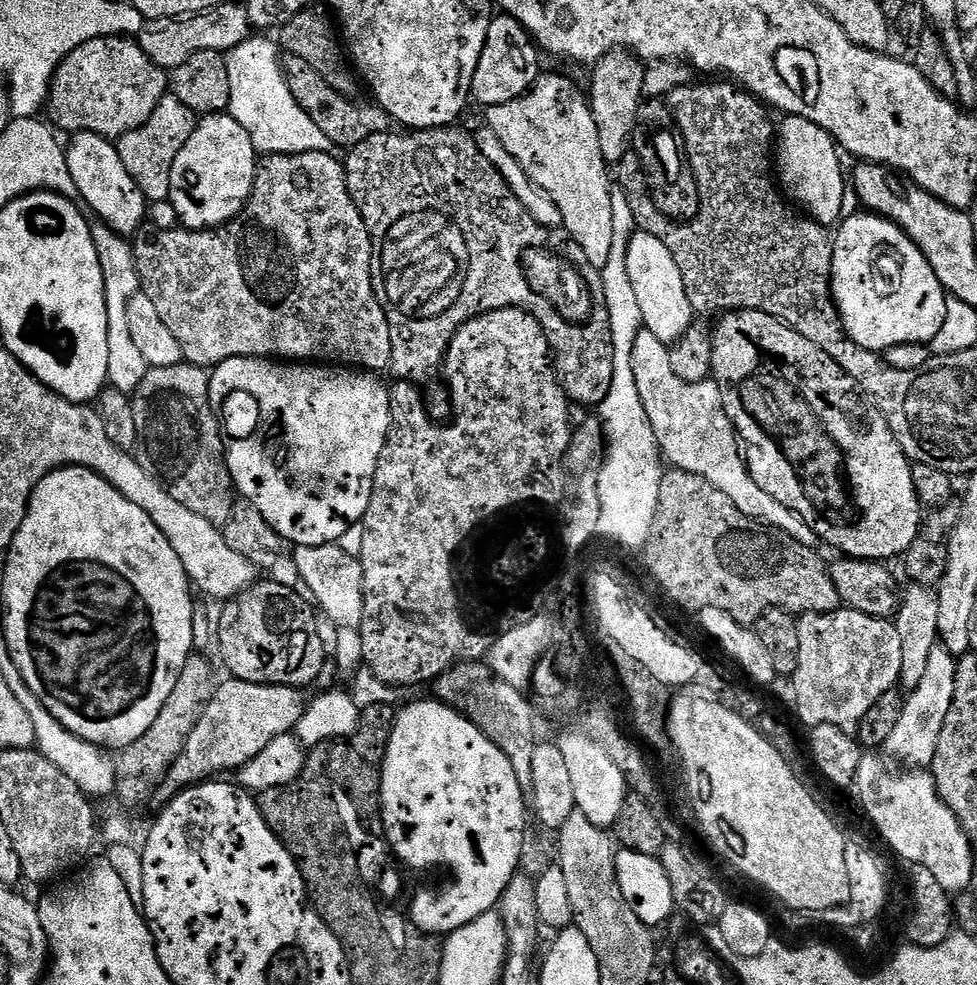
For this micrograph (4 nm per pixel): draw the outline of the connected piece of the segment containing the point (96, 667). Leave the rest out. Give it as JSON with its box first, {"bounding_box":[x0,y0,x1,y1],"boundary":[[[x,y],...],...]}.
{"bounding_box":[4,466,194,750],"boundary":[[[69,466],[48,473],[38,482],[38,486],[32,491],[26,518],[16,531],[16,537],[12,547],[7,549],[6,556],[8,565],[4,568],[4,640],[8,643],[12,660],[25,682],[32,688],[44,691],[44,704],[48,707],[45,709],[74,735],[109,750],[123,750],[138,742],[138,738],[142,738],[142,734],[146,734],[146,730],[154,726],[154,718],[162,714],[162,706],[166,698],[170,698],[170,690],[174,690],[180,671],[194,652],[193,589],[166,534],[162,534],[162,530],[154,526],[150,514],[146,514],[142,506],[134,506],[134,502],[130,502],[130,498],[122,495],[106,478],[102,478],[97,472],[91,472],[89,468]]]}

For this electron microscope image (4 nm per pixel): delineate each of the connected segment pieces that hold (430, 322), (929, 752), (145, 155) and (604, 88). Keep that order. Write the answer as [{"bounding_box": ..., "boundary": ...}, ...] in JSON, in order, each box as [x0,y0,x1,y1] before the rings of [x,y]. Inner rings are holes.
[{"bounding_box":[346,126,614,406],"boundary":[[[449,126],[447,128],[430,128],[427,130],[412,130],[408,136],[387,136],[387,131],[381,130],[369,140],[363,140],[356,148],[347,153],[346,175],[348,178],[348,195],[356,203],[357,210],[362,214],[366,222],[366,230],[372,239],[372,285],[376,291],[378,302],[384,308],[384,313],[390,326],[390,342],[392,343],[392,362],[390,372],[396,375],[395,379],[400,382],[407,382],[417,386],[424,386],[427,380],[432,380],[441,371],[444,357],[449,345],[457,339],[457,332],[468,320],[475,316],[484,316],[494,310],[503,308],[523,308],[526,312],[531,312],[537,322],[542,326],[542,330],[548,339],[551,359],[554,361],[556,378],[560,382],[560,388],[574,404],[585,406],[599,406],[610,394],[610,382],[614,378],[614,346],[612,345],[612,335],[610,334],[610,322],[607,311],[600,310],[593,315],[586,324],[567,324],[563,318],[557,314],[556,309],[550,307],[547,302],[538,294],[530,290],[530,286],[524,277],[524,267],[520,265],[520,257],[530,248],[544,248],[552,240],[553,233],[549,229],[542,227],[514,198],[510,186],[498,174],[495,164],[489,157],[485,156],[483,147],[468,132],[463,132],[460,126]]]},{"bounding_box":[884,643,957,766],"boundary":[[[936,643],[930,650],[926,671],[922,682],[907,693],[902,710],[902,718],[894,725],[894,731],[884,743],[885,753],[893,752],[904,760],[909,760],[912,766],[931,765],[934,750],[938,750],[938,738],[942,734],[942,726],[946,726],[946,714],[950,714],[950,702],[954,698],[954,682],[956,681],[957,657],[950,654],[944,645]]]},{"bounding_box":[115,94,198,202],"boundary":[[[169,94],[162,98],[158,110],[154,110],[154,114],[150,114],[150,118],[143,126],[138,130],[130,130],[130,134],[121,136],[115,141],[118,154],[122,158],[122,166],[126,166],[130,178],[134,178],[134,182],[138,186],[138,190],[142,190],[145,200],[149,202],[168,200],[170,194],[170,170],[174,166],[174,158],[178,158],[178,150],[182,150],[186,146],[190,134],[194,134],[197,123],[198,117],[196,113],[191,112],[186,106],[182,106],[182,102],[178,102],[176,96]]]},{"bounding_box":[588,49,647,166],"boundary":[[[616,49],[597,60],[591,72],[588,97],[595,125],[598,126],[599,146],[604,160],[610,166],[616,166],[629,153],[631,147],[634,122],[646,94],[644,84],[647,67],[631,53]]]}]

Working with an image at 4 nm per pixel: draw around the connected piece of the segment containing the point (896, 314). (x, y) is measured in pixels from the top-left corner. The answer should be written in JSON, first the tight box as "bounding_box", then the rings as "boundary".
{"bounding_box":[832,210,948,354],"boundary":[[[860,210],[857,216],[846,220],[835,229],[832,241],[832,299],[840,312],[845,334],[858,346],[881,354],[903,344],[931,345],[934,334],[938,334],[942,322],[946,322],[948,296],[922,250],[918,250],[915,242],[885,216]]]}

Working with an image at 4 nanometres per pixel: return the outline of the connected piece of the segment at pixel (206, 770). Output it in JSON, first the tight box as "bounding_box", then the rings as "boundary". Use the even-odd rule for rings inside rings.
{"bounding_box":[158,678,304,802],"boundary":[[[228,678],[221,688],[219,685],[213,691],[212,699],[200,713],[200,721],[194,726],[182,754],[173,762],[164,779],[160,781],[158,796],[161,796],[161,801],[167,802],[185,788],[207,781],[209,778],[219,777],[216,776],[219,772],[235,773],[258,754],[262,754],[262,750],[266,750],[266,746],[270,746],[274,738],[287,732],[295,733],[300,719],[304,716],[304,695],[301,689],[291,688],[285,684],[255,684]]]}

